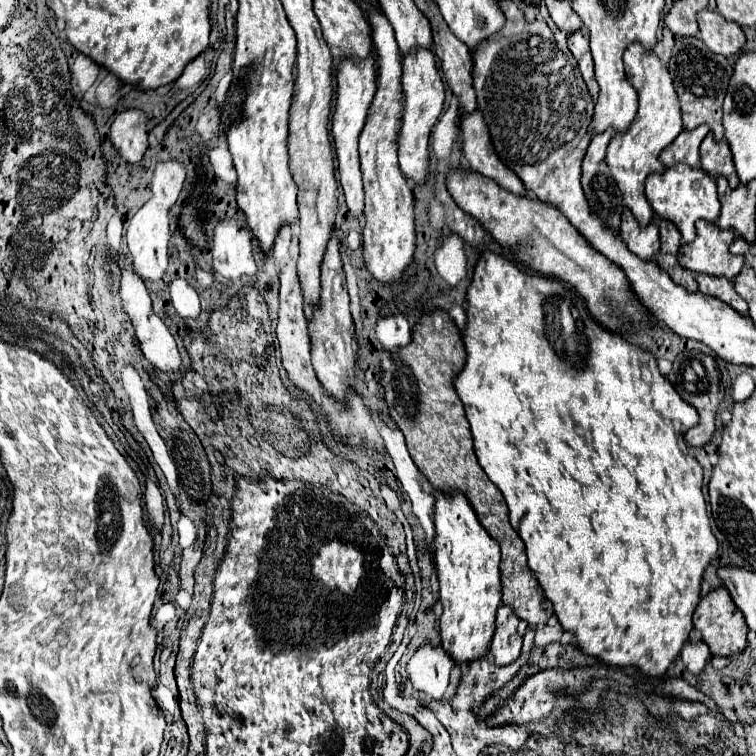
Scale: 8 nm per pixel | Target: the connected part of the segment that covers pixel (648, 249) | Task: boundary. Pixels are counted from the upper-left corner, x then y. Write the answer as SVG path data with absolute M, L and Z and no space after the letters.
M623 209L621 213L621 237L627 243L627 249L631 253L635 253L637 257L651 261L653 255L659 251L659 229L657 229L657 221L651 219L649 225L641 227L633 213L629 209Z

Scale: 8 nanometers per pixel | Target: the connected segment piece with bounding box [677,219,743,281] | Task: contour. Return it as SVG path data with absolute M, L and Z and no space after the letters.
M697 221L697 237L691 243L681 245L677 259L679 265L693 273L707 273L727 277L729 281L741 271L743 257L731 255L729 245L735 235L731 229L719 229L715 223Z

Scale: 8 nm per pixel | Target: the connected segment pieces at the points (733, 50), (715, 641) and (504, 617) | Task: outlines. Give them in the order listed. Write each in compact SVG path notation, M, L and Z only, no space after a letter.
M703 9L697 15L699 21L699 39L713 51L723 57L731 57L741 53L745 45L745 33L737 23L729 23L717 11Z
M717 587L709 591L709 595L699 601L693 613L693 627L701 633L703 641L709 645L713 655L719 655L719 657L739 655L747 645L747 623L725 587Z
M501 605L495 621L495 637L489 645L489 653L497 665L507 665L519 657L521 637L517 635L517 625L519 617L513 613L513 609Z

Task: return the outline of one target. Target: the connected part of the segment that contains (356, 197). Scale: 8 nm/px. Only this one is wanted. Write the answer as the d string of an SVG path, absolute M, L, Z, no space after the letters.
M343 57L337 65L337 101L335 111L331 117L331 135L339 165L339 183L343 187L347 207L357 217L363 217L363 183L361 183L361 169L359 169L359 153L357 153L357 139L365 125L365 117L375 93L375 59L355 59Z

